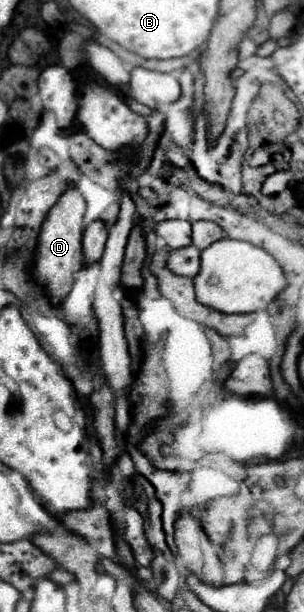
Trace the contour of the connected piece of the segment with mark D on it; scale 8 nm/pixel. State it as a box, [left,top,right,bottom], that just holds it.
[35,185,85,305]

